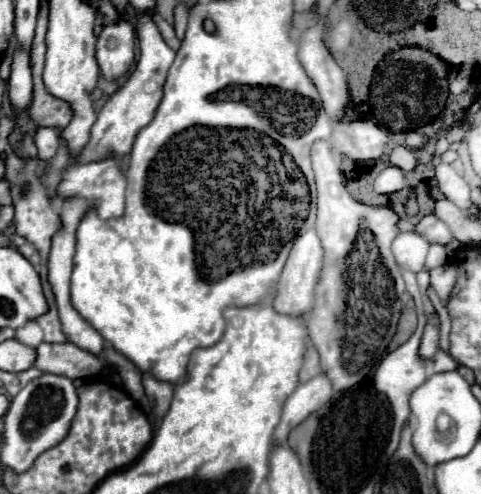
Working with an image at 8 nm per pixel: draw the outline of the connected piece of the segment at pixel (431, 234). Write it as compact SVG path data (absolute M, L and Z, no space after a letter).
M434 214L424 216L424 218L416 224L414 232L420 234L420 236L422 236L424 240L428 240L430 244L442 244L442 246L446 246L446 244L450 244L450 242L454 240L452 234L450 234L450 228L448 228L442 220L438 220Z

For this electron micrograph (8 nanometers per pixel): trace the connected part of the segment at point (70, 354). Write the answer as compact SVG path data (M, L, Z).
M72 342L64 344L40 344L36 348L38 358L36 358L36 368L48 374L58 374L66 378L92 378L98 376L106 364L102 358L94 356L92 352L86 352L78 348Z

